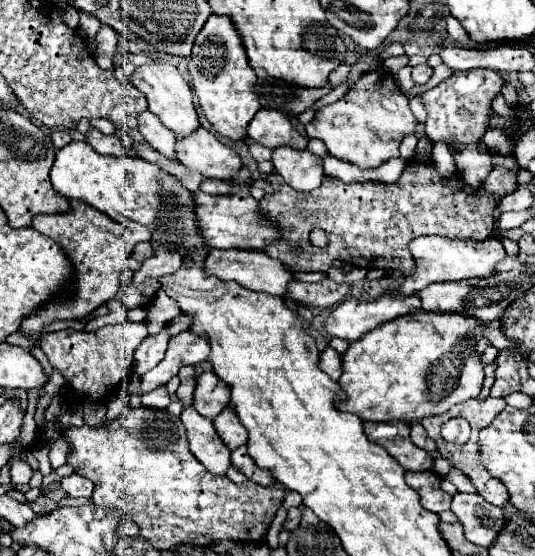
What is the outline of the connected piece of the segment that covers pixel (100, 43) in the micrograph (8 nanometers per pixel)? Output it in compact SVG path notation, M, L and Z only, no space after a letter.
M101 26L93 42L97 44L95 60L97 60L99 68L101 68L101 70L109 70L109 68L113 68L111 58L117 54L119 34L117 34L117 32L113 32L113 28L109 28L109 26Z

